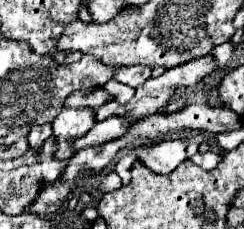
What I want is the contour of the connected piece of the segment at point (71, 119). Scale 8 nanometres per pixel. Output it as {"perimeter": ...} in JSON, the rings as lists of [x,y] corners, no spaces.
{"perimeter":[[[64,108],[56,122],[52,122],[54,138],[56,138],[56,158],[68,160],[76,154],[74,140],[82,138],[94,126],[94,110],[92,108]]]}

